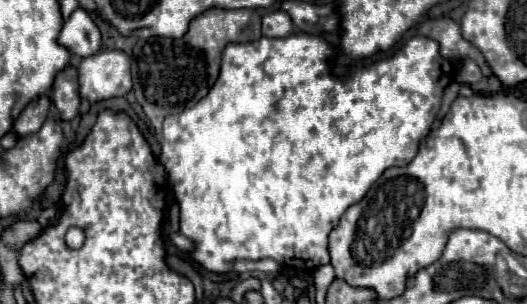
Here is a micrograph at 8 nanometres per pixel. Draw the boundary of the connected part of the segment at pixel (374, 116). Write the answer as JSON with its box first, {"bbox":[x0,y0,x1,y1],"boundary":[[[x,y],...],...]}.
{"bbox":[160,33,454,273],"boundary":[[[292,33],[284,39],[260,37],[258,41],[250,41],[250,43],[230,43],[222,53],[220,77],[210,89],[210,93],[204,99],[200,99],[192,109],[186,109],[178,115],[168,115],[164,119],[160,163],[168,173],[168,181],[180,205],[180,231],[196,243],[196,251],[190,257],[202,267],[206,267],[208,271],[228,273],[230,263],[234,259],[258,261],[258,259],[272,257],[283,267],[291,267],[299,271],[312,271],[320,265],[330,263],[330,253],[328,253],[330,231],[338,225],[344,211],[366,195],[366,191],[382,175],[382,171],[386,171],[388,167],[406,167],[406,163],[414,159],[414,155],[418,153],[420,139],[424,139],[430,133],[430,125],[436,117],[434,113],[438,113],[440,109],[442,93],[444,87],[448,85],[444,81],[452,81],[452,73],[448,71],[454,71],[454,65],[448,59],[444,69],[444,57],[440,55],[438,41],[420,35],[408,39],[406,45],[402,45],[398,53],[394,53],[390,59],[374,61],[370,65],[352,65],[350,73],[346,75],[334,77],[332,73],[334,61],[336,61],[336,51],[330,47],[330,43],[324,37],[306,35],[306,33]]]}

